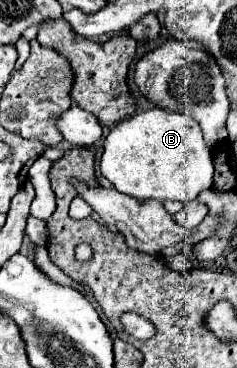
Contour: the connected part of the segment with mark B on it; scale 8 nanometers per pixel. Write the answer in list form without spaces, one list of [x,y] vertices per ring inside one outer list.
[[[153,107],[149,111],[131,115],[119,121],[103,141],[103,157],[101,157],[101,175],[113,183],[113,187],[121,193],[129,193],[137,201],[157,199],[157,201],[181,201],[187,203],[195,199],[201,191],[211,189],[213,185],[213,157],[203,141],[203,133],[199,123],[183,113],[167,113],[165,109]]]

